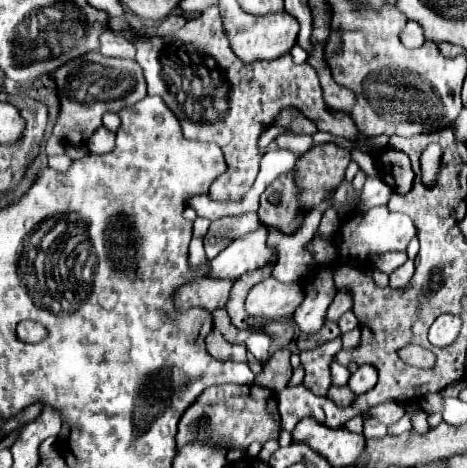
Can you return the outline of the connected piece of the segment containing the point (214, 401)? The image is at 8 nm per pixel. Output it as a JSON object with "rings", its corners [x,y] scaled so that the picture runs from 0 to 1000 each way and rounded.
{"rings":[[[471,821],[437,833],[437,842],[390,885],[377,927],[377,957],[433,940],[445,940],[454,953],[458,944],[471,944],[471,953],[480,944],[488,962],[531,957],[540,944],[565,949],[582,936],[595,936],[595,919],[600,919],[600,889],[587,838],[544,825]]]}

